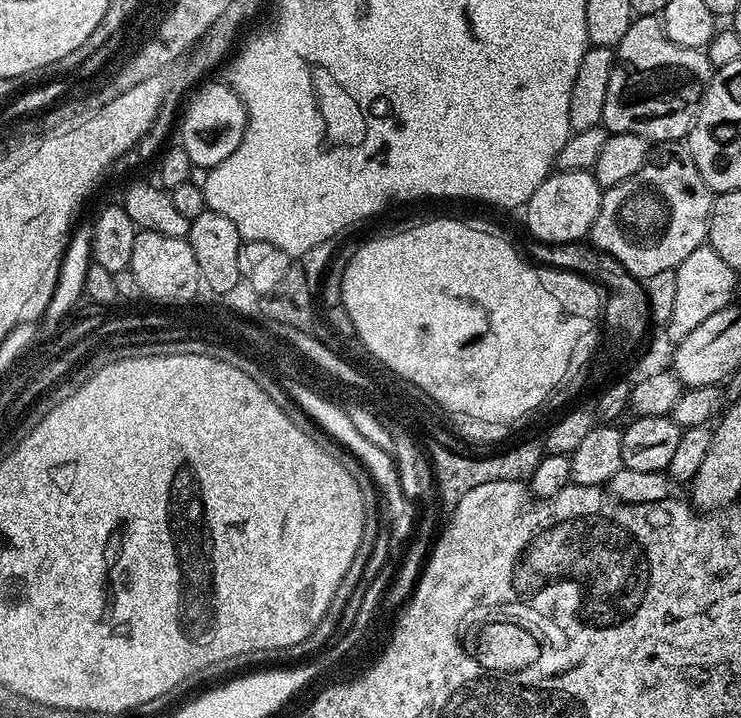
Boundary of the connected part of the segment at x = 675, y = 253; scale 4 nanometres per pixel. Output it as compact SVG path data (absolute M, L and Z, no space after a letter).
M664 142L660 148L649 155L648 160L638 170L626 178L626 182L618 182L618 186L604 189L602 206L598 210L598 218L594 218L590 233L590 243L601 248L606 254L618 258L622 266L631 276L647 278L662 270L674 270L698 245L708 239L708 219L713 193L706 186L702 174L698 174L698 166L694 166L694 158L687 147L680 142Z

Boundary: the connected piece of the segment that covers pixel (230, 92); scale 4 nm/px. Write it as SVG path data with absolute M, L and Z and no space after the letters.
M208 84L188 104L188 109L183 109L178 120L180 128L179 147L190 154L190 162L198 166L206 166L208 169L226 162L244 137L244 131L248 125L248 111L239 94L232 89L231 84Z

